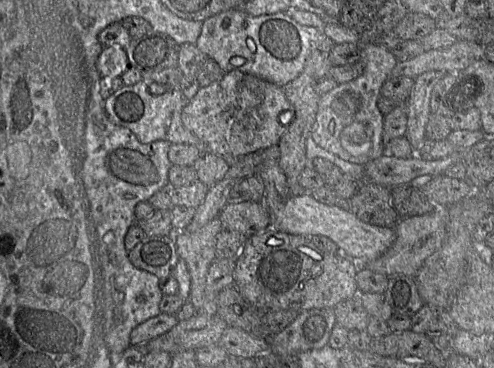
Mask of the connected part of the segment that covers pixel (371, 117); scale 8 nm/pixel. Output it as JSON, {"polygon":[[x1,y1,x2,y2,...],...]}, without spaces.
{"polygon":[[364,43,361,47,363,73,356,79,338,84,331,91,320,96,316,120,311,136,315,143,345,161,365,165,387,152,383,138,384,116,377,102,381,88,391,76,398,63,394,54,377,43]]}

